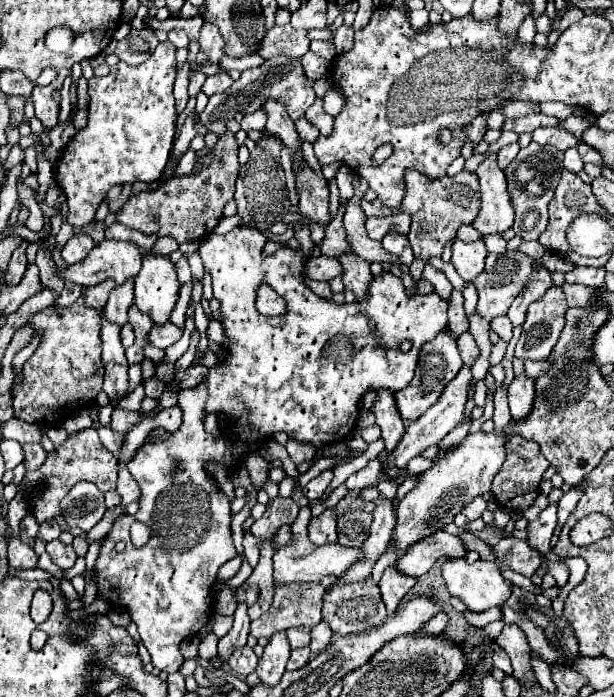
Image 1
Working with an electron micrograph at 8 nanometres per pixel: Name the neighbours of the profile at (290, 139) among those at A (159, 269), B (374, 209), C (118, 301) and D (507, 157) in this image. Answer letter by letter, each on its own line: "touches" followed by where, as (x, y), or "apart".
A: apart
B: apart
C: apart
D: apart

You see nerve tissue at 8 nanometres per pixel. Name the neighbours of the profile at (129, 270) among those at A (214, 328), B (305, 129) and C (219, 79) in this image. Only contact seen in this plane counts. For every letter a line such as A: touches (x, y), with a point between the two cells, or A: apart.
A: apart
B: apart
C: apart

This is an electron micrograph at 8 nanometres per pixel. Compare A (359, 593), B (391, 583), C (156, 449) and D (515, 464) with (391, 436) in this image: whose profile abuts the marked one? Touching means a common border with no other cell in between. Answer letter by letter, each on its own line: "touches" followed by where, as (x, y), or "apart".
A: apart
B: apart
C: touches (385, 388)
D: apart

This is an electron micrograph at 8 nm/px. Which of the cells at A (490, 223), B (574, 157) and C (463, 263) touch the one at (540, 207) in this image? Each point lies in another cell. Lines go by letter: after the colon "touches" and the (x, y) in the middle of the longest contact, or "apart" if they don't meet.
A: touches (509, 197)
B: touches (562, 161)
C: apart

